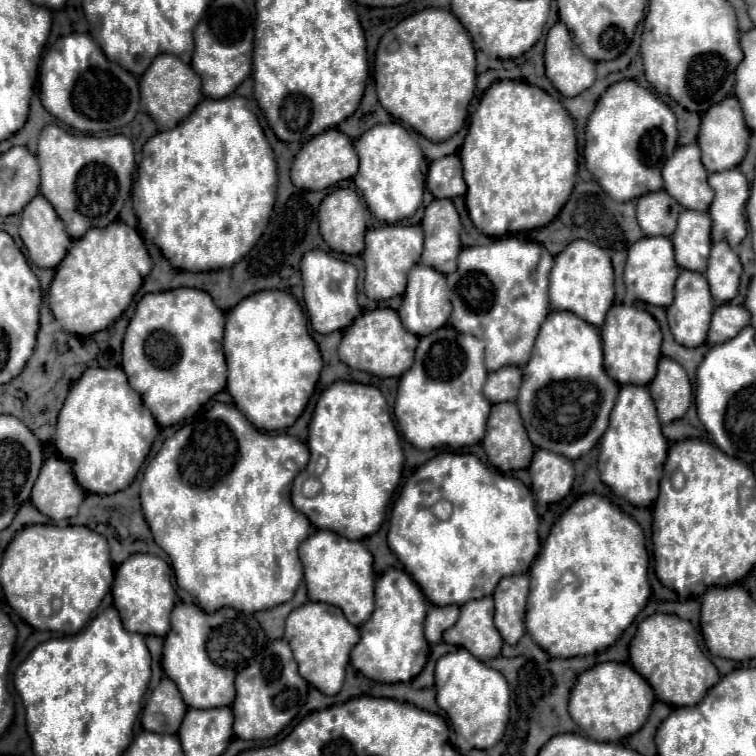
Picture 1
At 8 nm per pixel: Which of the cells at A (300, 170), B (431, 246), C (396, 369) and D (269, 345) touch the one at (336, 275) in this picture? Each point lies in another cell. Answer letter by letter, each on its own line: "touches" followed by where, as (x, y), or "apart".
A: apart
B: apart
C: touches (354, 320)
D: touches (307, 317)

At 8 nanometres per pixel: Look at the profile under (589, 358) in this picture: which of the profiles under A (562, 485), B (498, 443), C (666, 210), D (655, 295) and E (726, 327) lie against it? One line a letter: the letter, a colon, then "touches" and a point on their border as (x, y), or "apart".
A: touches (555, 452)
B: touches (523, 425)
C: apart
D: apart
E: apart

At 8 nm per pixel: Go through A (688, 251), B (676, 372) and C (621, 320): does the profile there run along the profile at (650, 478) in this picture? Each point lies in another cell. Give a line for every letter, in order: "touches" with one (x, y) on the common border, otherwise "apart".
A: apart
B: touches (654, 405)
C: touches (635, 384)

